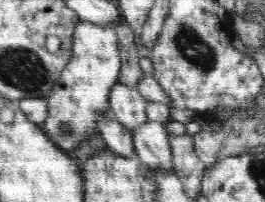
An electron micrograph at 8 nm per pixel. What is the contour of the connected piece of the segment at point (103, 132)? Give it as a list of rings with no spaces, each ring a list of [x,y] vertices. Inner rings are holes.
[[[110,111],[100,113],[96,119],[98,133],[107,147],[119,156],[131,158],[135,154],[132,131],[119,123]]]

